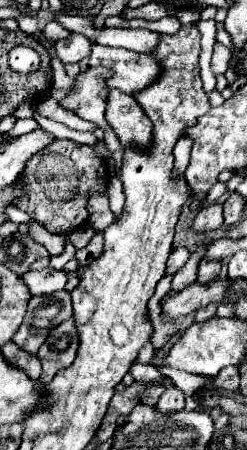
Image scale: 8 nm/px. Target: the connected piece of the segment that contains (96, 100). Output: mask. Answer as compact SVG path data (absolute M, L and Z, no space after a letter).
M105 67L83 71L75 77L75 83L65 95L59 105L67 111L73 111L77 117L97 123L105 132L104 141L110 151L116 151L121 147L120 141L105 120L105 107L107 107L107 77L111 77L113 71Z

